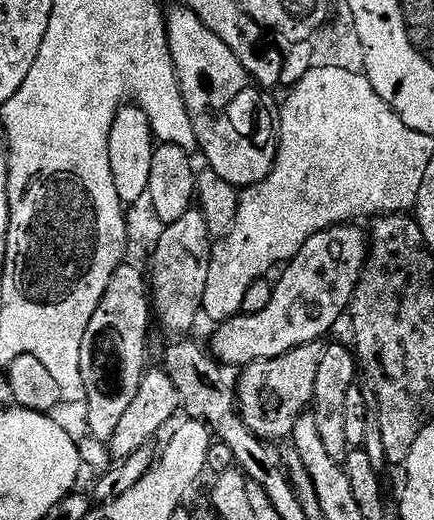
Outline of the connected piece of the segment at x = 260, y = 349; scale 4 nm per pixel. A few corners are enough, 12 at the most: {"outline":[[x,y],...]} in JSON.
{"outline":[[311,236],[263,312],[216,327],[226,367],[278,358],[350,309],[370,243]]}

